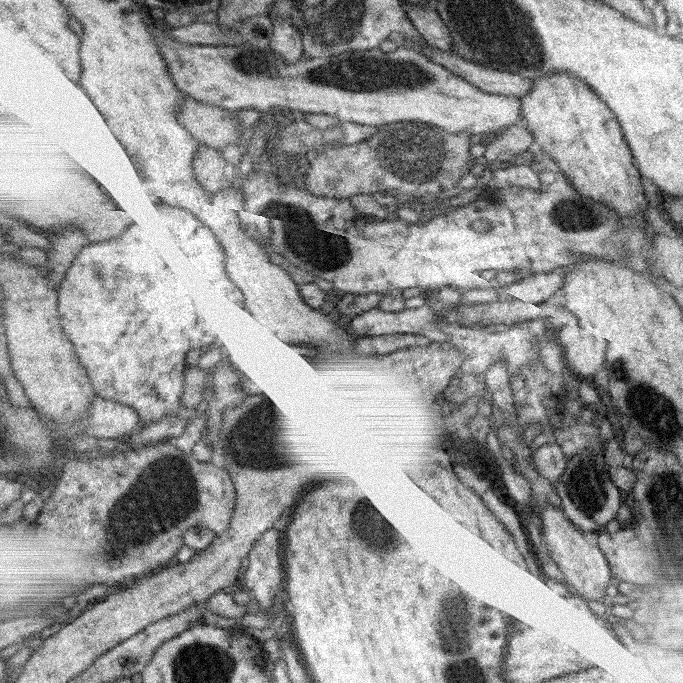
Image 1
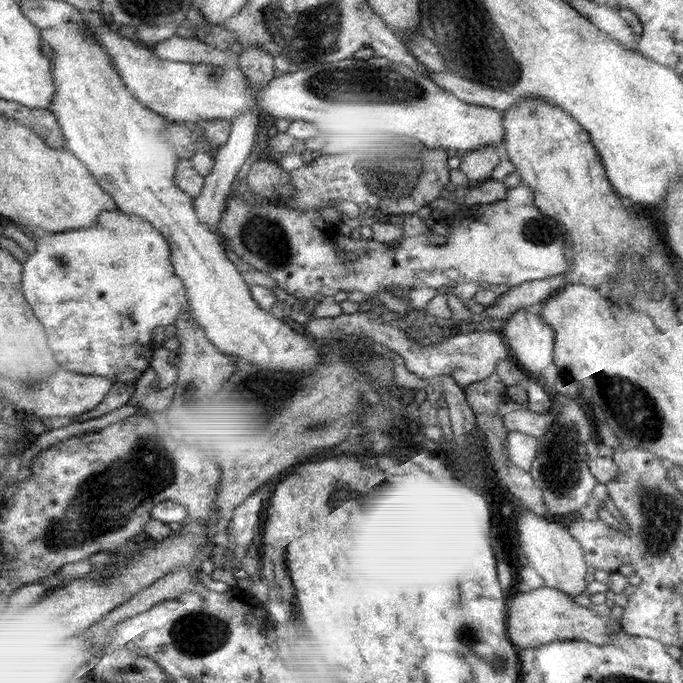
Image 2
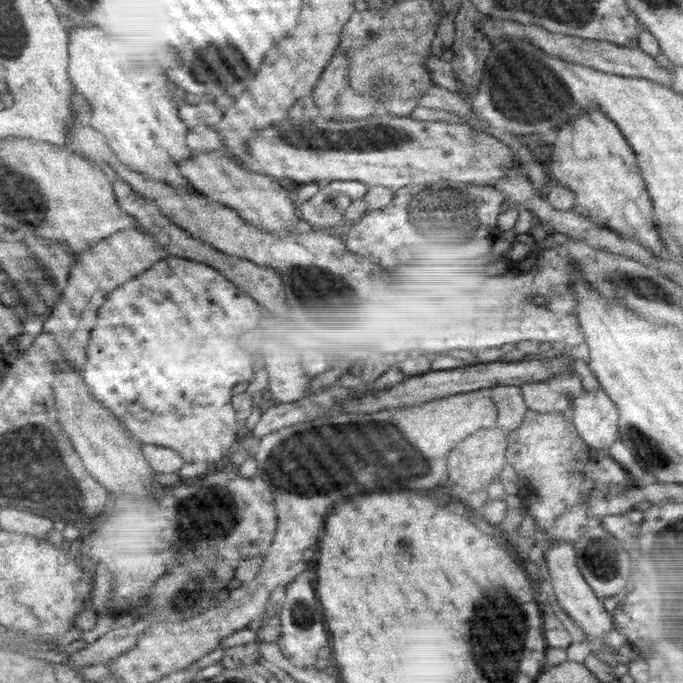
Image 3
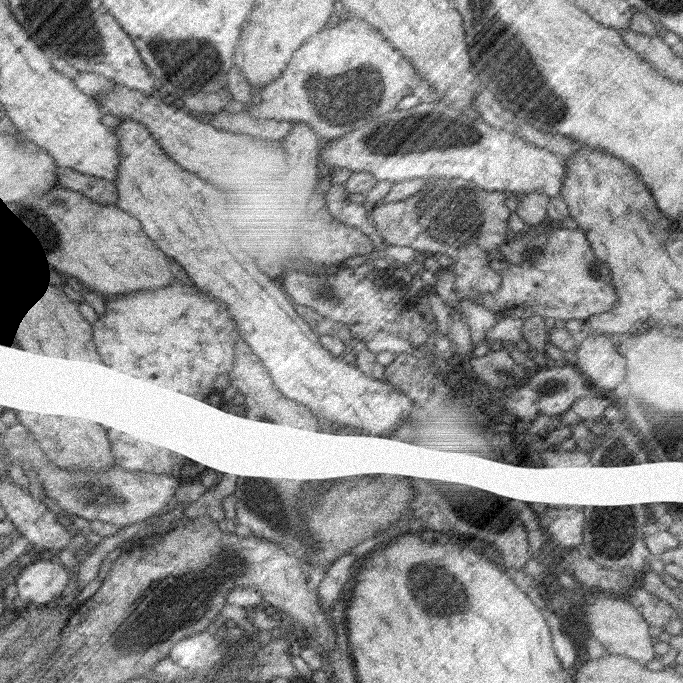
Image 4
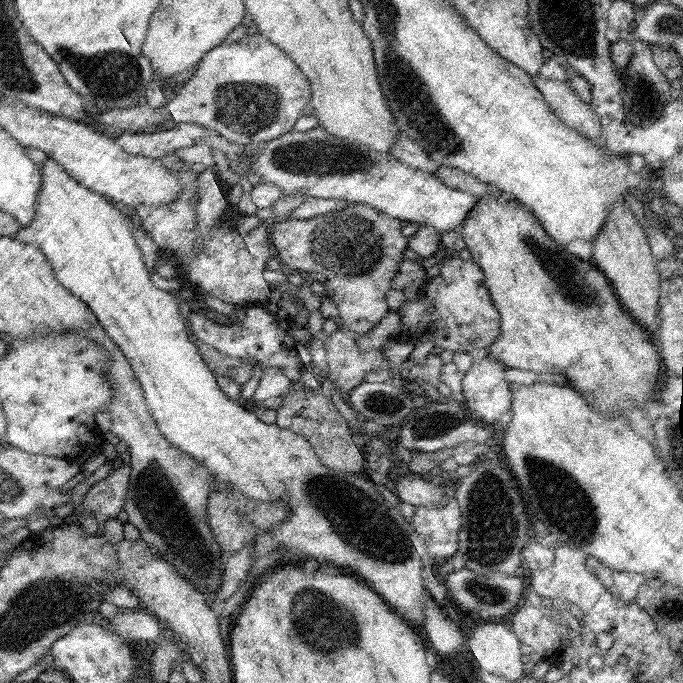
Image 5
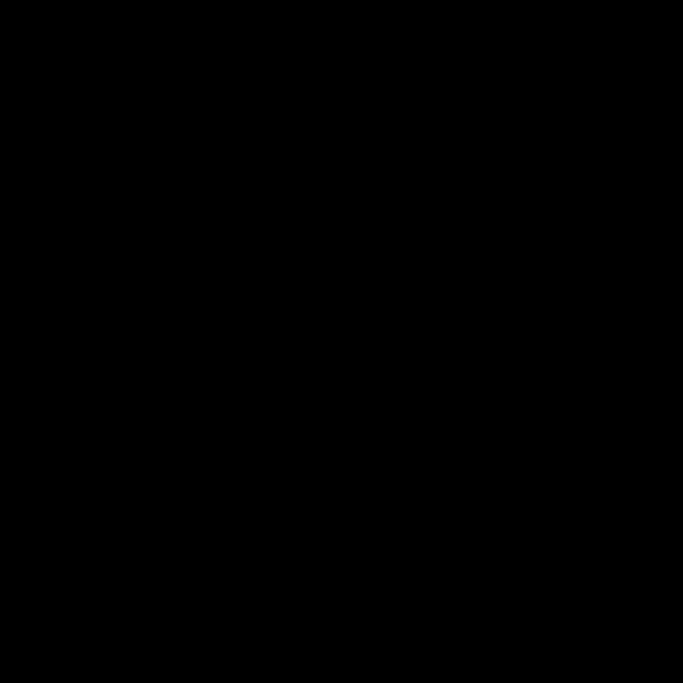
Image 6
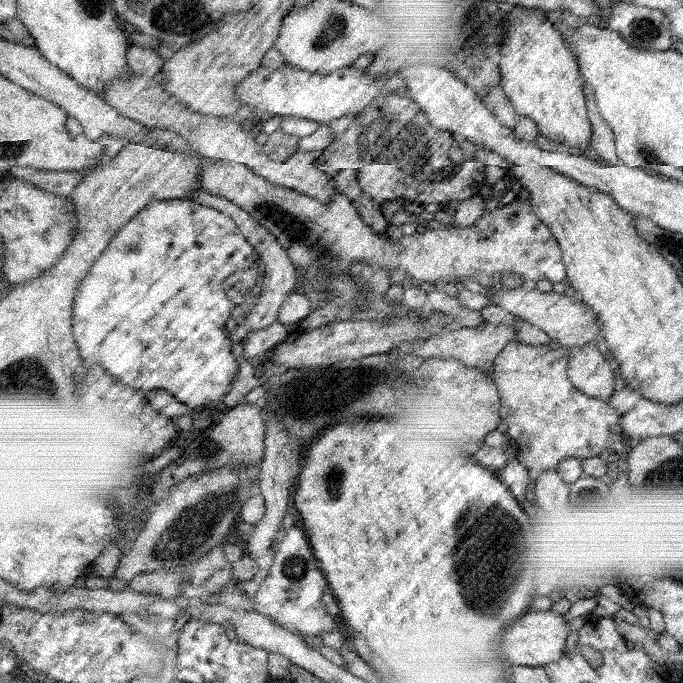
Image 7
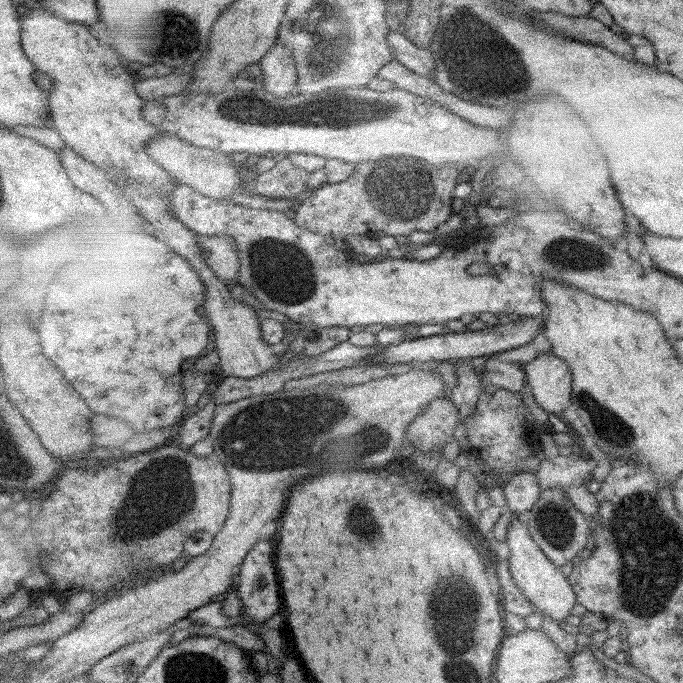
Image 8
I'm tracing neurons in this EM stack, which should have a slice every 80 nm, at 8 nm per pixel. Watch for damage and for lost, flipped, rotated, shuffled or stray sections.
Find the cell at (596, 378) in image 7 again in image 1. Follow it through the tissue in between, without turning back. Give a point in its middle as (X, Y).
(582, 340)

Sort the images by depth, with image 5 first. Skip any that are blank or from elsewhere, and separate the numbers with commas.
5, 4, 2, 1, 8, 3, 7

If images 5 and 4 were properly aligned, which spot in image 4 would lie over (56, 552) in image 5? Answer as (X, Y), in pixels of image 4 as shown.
(166, 558)

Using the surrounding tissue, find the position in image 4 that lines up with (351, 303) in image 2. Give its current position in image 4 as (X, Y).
(418, 347)

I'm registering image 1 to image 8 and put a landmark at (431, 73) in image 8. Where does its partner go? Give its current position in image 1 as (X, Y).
(438, 37)

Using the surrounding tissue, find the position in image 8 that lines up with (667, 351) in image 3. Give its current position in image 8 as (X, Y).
(621, 320)

